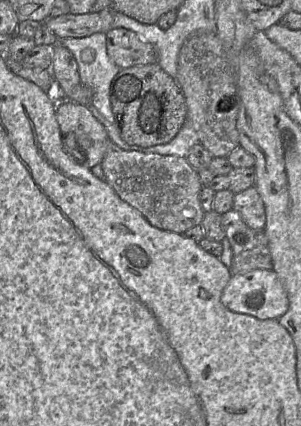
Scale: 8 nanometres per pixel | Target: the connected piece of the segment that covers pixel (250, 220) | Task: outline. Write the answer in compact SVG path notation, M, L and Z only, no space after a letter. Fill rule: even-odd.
M252 186L242 192L238 192L234 195L233 210L240 213L243 221L248 227L254 230L263 230L266 224L265 206L261 195L258 190Z

